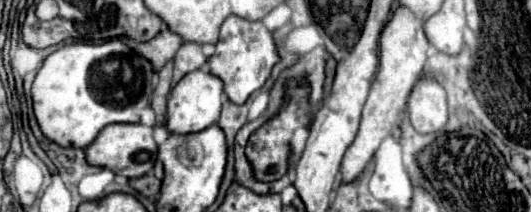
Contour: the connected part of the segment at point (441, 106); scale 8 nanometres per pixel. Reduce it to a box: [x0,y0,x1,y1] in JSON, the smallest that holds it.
[407,78,449,134]

